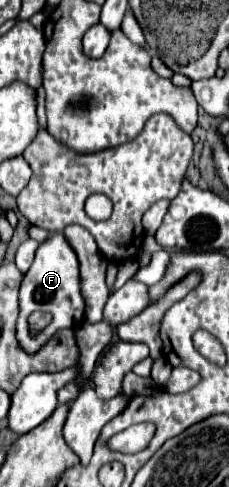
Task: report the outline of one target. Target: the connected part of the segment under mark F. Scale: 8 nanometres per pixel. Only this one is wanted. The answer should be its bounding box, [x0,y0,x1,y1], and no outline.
[16,233,84,355]

